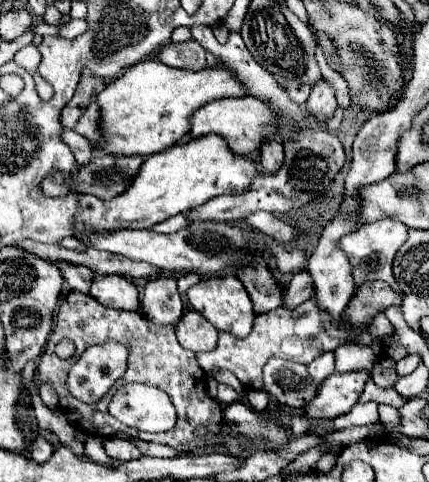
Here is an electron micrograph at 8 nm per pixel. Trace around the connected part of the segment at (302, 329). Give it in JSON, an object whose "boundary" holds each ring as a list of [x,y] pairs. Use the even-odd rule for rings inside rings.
{"boundary":[[[308,299],[296,309],[288,307],[278,307],[274,311],[256,315],[254,319],[254,329],[248,337],[238,339],[230,333],[220,331],[218,333],[218,345],[214,351],[208,353],[196,353],[198,365],[210,373],[214,369],[228,369],[234,373],[240,383],[248,389],[262,389],[262,367],[270,357],[280,357],[286,361],[302,363],[308,365],[312,363],[318,355],[326,351],[334,351],[336,347],[354,341],[356,337],[352,335],[350,327],[344,323],[344,319],[334,319],[328,311],[320,309],[316,299]]]}

